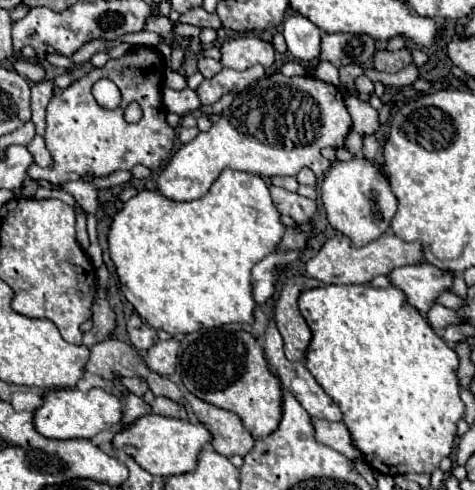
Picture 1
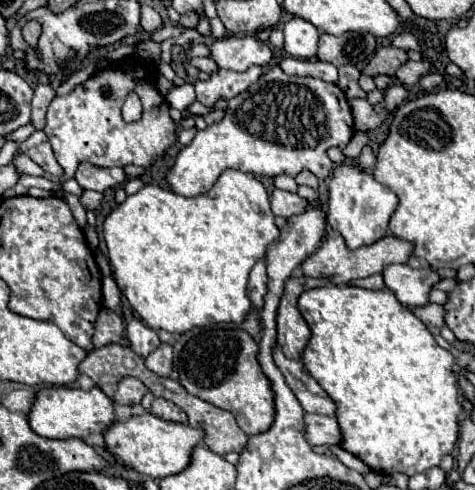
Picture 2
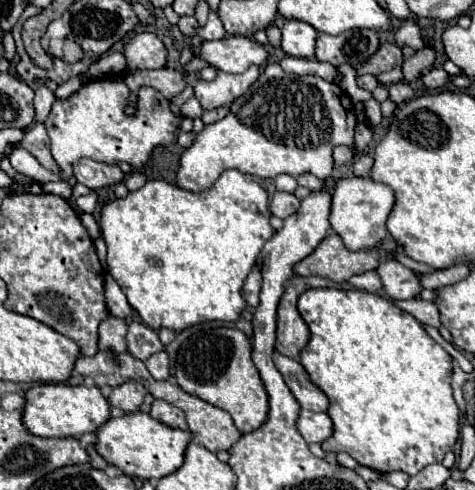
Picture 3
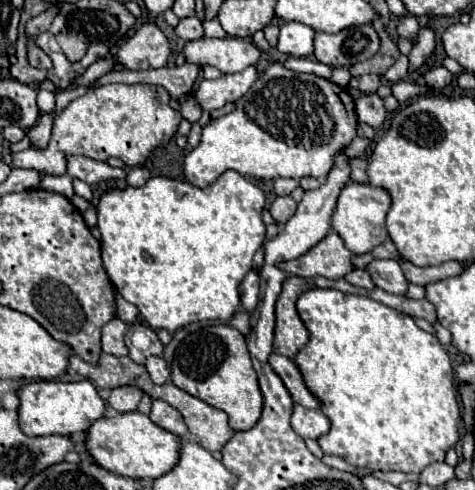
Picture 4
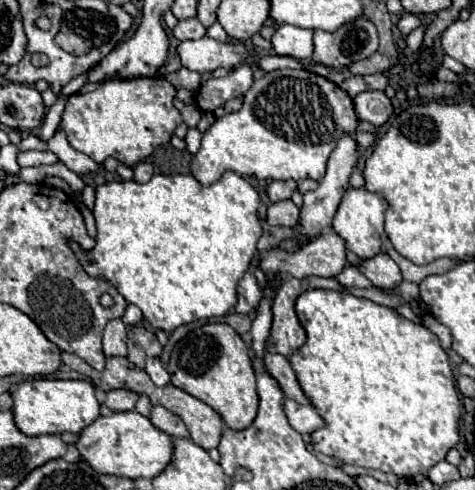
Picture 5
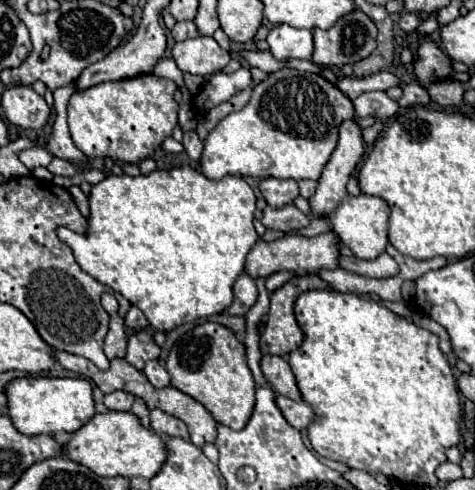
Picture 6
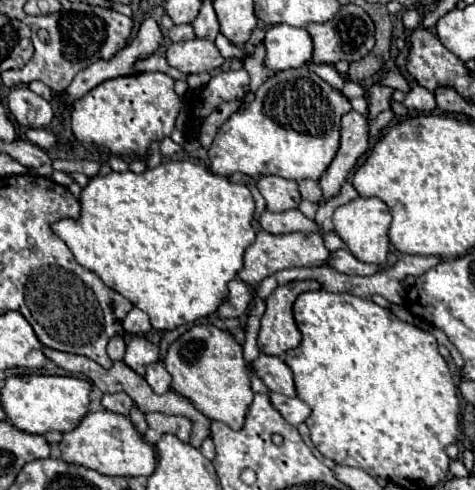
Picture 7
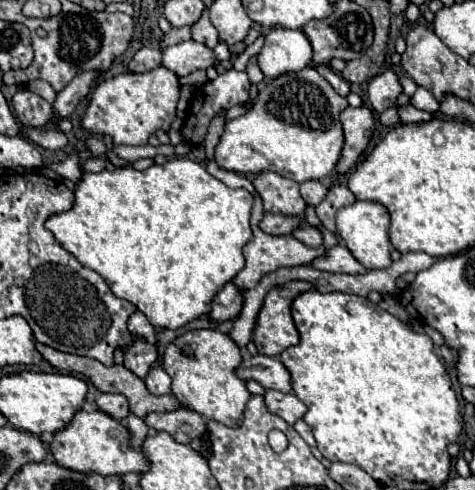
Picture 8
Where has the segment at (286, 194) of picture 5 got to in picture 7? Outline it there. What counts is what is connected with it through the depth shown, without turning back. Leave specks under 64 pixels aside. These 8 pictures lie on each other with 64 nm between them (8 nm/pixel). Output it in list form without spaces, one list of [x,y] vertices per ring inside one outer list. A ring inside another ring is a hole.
[[[260,176],[256,186],[266,200],[266,210],[270,212],[286,212],[296,210],[300,206],[302,198],[294,180],[280,176]]]

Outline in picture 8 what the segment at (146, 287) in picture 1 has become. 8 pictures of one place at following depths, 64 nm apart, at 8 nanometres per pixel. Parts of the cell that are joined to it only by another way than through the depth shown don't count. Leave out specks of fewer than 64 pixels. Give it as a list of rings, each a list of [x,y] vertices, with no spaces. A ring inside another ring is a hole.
[[[174,158],[174,160],[168,160],[162,166],[154,164],[154,166],[146,168],[146,170],[142,170],[142,172],[134,170],[130,166],[128,168],[116,168],[116,170],[102,170],[98,174],[82,172],[82,178],[80,178],[80,182],[76,182],[76,188],[74,188],[74,204],[72,204],[72,208],[68,212],[52,214],[44,222],[44,226],[54,234],[54,238],[60,242],[60,246],[66,248],[82,266],[102,274],[102,278],[108,282],[110,290],[116,296],[132,302],[150,320],[152,326],[176,330],[176,328],[188,324],[190,320],[196,320],[202,314],[206,314],[212,296],[244,268],[242,248],[252,238],[252,228],[250,228],[250,222],[248,222],[250,220],[250,210],[252,210],[252,194],[248,190],[228,188],[224,182],[210,176],[204,166],[200,166],[200,164],[196,164],[196,162],[188,160],[188,158]]]

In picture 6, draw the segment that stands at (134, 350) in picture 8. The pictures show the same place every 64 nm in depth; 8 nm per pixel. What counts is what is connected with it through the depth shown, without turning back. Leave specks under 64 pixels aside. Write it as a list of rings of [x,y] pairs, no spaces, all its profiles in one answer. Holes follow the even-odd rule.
[[[130,334],[128,338],[128,354],[126,362],[130,362],[136,370],[144,370],[144,364],[148,360],[156,360],[160,354],[160,348],[152,342],[148,334]]]

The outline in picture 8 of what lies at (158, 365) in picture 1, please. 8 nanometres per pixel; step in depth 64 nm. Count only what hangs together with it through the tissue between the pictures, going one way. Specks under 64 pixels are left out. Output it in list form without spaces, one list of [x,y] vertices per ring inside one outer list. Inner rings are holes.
[[[158,366],[158,368],[152,368],[150,372],[148,372],[148,376],[146,376],[146,388],[148,388],[148,392],[150,394],[154,394],[154,396],[166,396],[166,394],[170,394],[172,390],[170,390],[170,384],[172,384],[172,380],[170,380],[170,376]]]

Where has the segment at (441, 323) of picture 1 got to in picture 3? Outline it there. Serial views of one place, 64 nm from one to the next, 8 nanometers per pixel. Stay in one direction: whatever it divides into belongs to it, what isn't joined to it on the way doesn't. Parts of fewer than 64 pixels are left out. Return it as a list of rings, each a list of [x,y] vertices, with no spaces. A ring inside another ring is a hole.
[[[392,300],[392,302],[400,310],[412,314],[418,322],[440,328],[440,314],[434,302],[426,302],[426,300]]]

